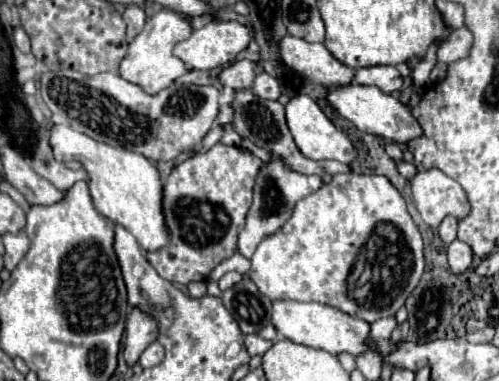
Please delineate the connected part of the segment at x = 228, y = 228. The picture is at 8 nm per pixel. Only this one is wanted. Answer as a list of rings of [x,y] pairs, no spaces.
[[[216,143],[208,153],[196,153],[172,169],[162,189],[162,211],[170,241],[168,247],[160,247],[160,251],[146,251],[146,259],[164,279],[182,285],[190,281],[204,281],[218,263],[236,253],[236,239],[246,223],[246,213],[252,205],[252,187],[260,167],[262,161],[250,151]]]

